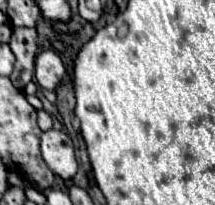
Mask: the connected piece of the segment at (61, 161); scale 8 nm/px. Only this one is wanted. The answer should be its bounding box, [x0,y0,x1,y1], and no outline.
[41,129,77,179]

